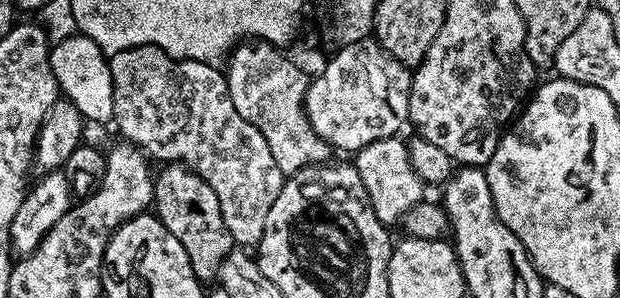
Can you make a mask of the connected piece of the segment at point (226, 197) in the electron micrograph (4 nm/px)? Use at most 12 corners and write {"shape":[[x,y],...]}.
{"shape":[[109,59],[113,123],[256,248],[283,176],[212,63]]}

